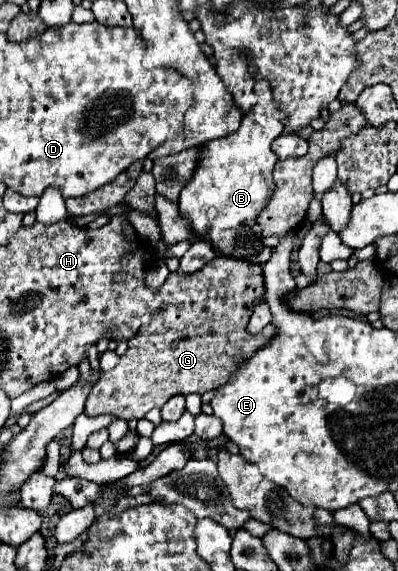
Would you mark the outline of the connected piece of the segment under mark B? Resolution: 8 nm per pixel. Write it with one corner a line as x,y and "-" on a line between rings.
257,74
255,78
255,92
259,94
257,104
243,116
237,132
211,140
203,148
207,154
203,154
195,178
179,196
179,212
191,232
199,240
209,242
219,256
233,256
245,262
255,262
255,256
265,248
257,216
265,210
275,190
271,172
279,158
271,150
271,142
283,134
283,124
273,116
275,106
269,82
263,82

